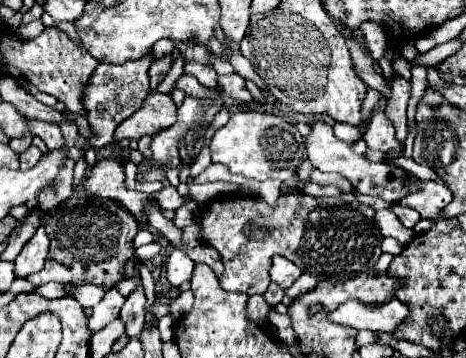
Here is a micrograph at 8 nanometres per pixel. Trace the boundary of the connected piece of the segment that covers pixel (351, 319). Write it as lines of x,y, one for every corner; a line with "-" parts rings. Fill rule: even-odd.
349,299
337,309
327,311
327,319
333,323
385,333
391,333
403,321
403,317
407,317
407,307
399,299
389,299
377,305

